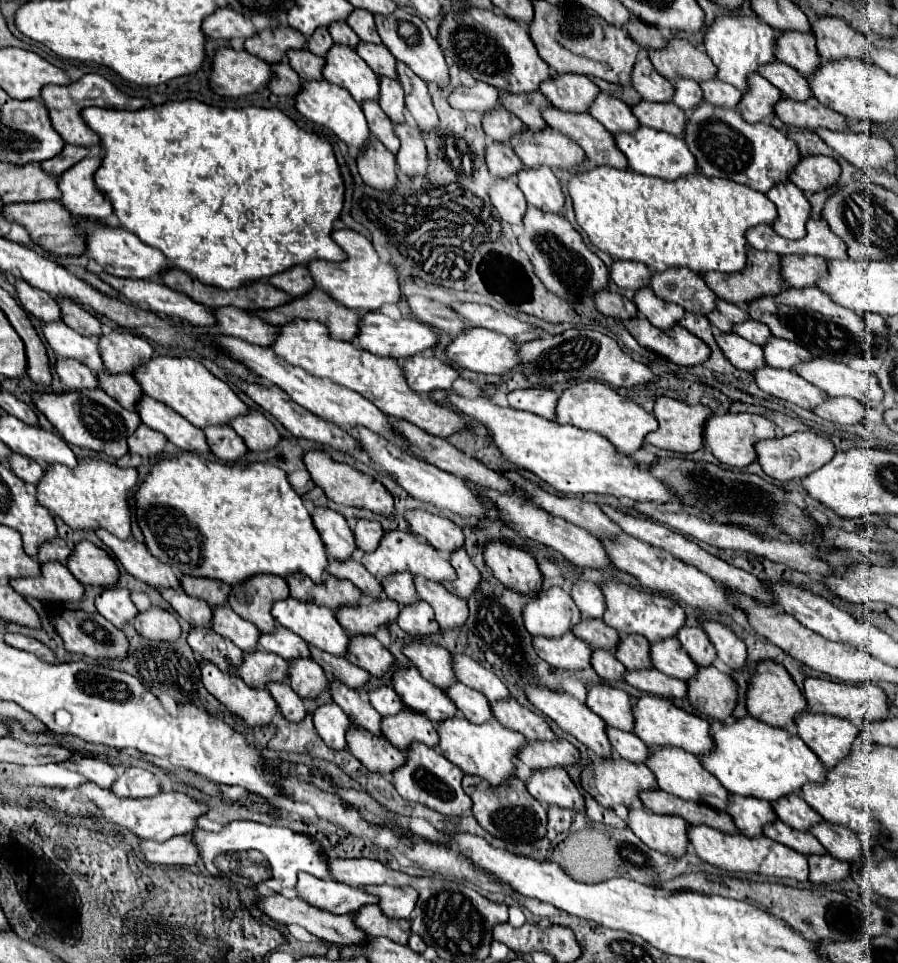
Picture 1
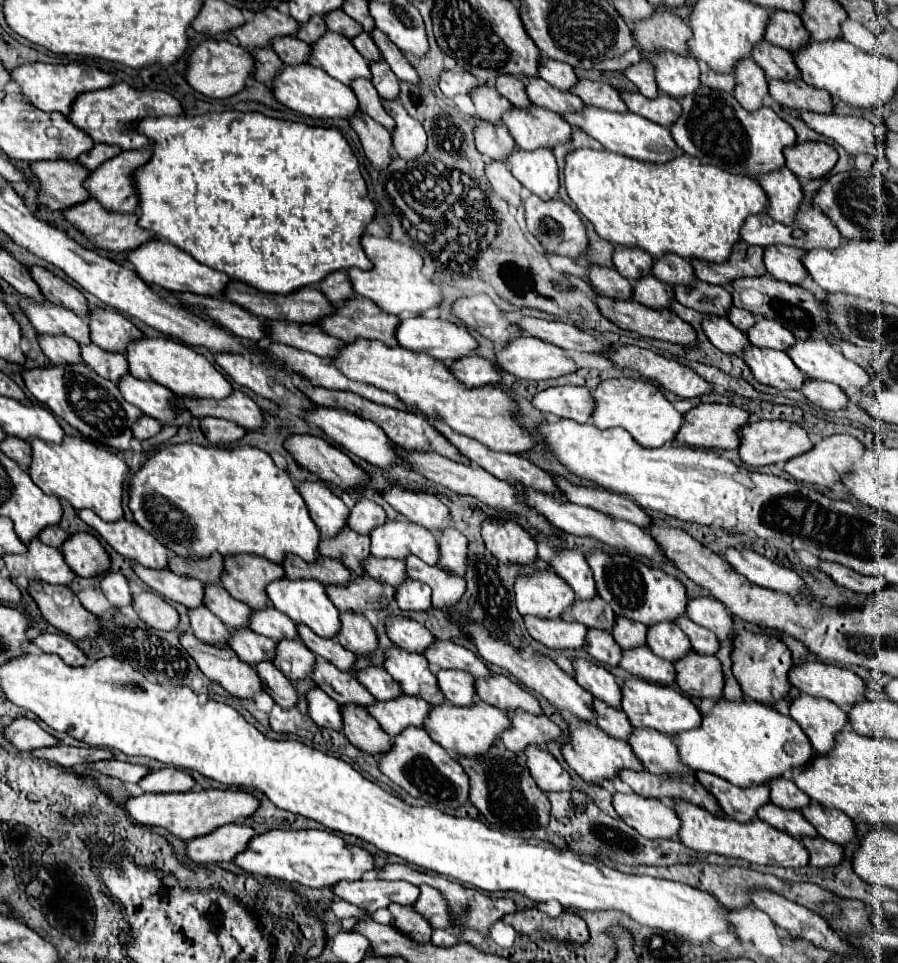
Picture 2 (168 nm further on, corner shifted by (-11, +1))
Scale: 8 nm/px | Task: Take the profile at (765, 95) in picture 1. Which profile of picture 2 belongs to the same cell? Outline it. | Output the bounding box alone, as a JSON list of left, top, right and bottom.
[735,60,769,112]

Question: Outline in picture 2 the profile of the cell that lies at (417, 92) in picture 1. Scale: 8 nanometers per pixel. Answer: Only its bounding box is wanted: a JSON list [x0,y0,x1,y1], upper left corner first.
[371,30,419,86]

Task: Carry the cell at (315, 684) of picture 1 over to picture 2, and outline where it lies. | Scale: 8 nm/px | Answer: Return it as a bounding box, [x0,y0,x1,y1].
[273,640,315,680]

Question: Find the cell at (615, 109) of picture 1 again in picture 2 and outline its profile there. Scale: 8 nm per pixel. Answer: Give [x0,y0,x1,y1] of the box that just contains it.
[573,80,629,112]

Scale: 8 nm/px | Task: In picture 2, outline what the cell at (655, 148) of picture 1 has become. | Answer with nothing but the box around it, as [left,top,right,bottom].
[563,106,685,164]

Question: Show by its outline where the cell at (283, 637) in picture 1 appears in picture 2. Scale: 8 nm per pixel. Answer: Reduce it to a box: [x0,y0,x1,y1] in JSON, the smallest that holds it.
[251,606,299,642]

